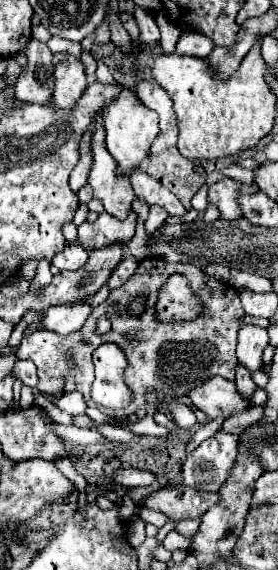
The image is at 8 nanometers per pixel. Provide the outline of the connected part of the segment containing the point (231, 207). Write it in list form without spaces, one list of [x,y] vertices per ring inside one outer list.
[[[223,177],[223,179],[215,181],[209,187],[209,203],[219,207],[223,219],[235,221],[235,219],[239,219],[243,215],[237,201],[235,201],[235,197],[239,197],[239,193],[251,193],[251,189],[259,189],[259,187],[253,185],[253,183],[245,185],[245,183],[239,183],[235,179]]]

